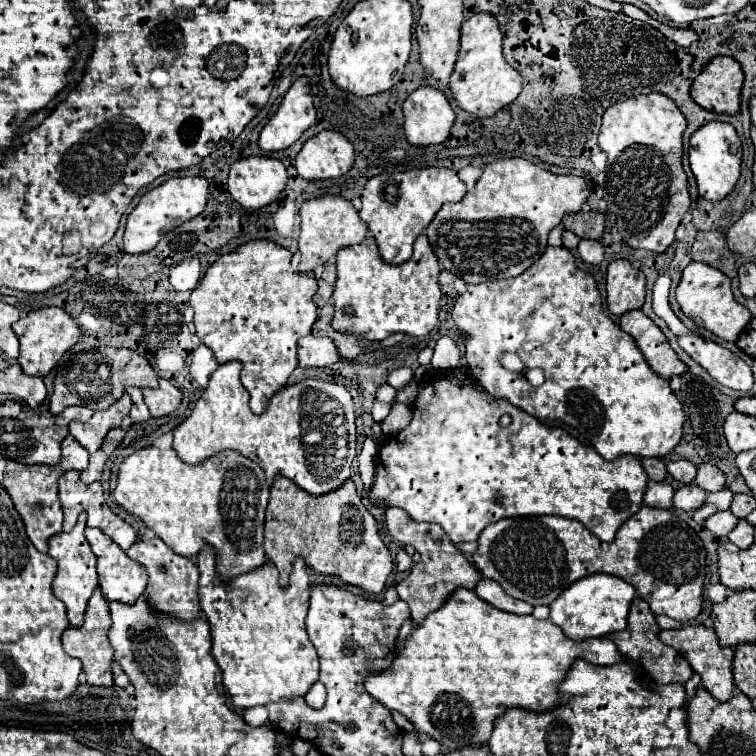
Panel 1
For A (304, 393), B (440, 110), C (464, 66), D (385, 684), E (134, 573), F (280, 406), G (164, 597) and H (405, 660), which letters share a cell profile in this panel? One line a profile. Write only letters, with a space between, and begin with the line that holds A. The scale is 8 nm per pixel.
A F
B
C
D H
E
G

